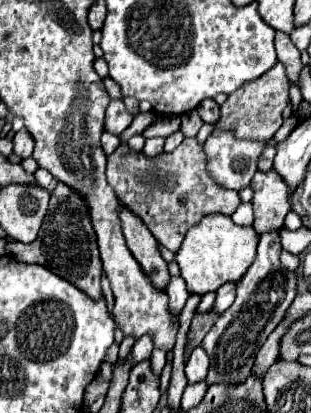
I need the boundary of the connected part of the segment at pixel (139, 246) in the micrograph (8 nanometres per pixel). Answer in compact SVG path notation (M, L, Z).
M124 206L120 208L120 218L122 218L122 228L124 228L124 236L130 252L138 260L140 268L148 274L154 288L160 288L164 292L166 280L170 280L170 274L168 274L168 264L164 262L158 250L158 242L148 232L146 224Z

